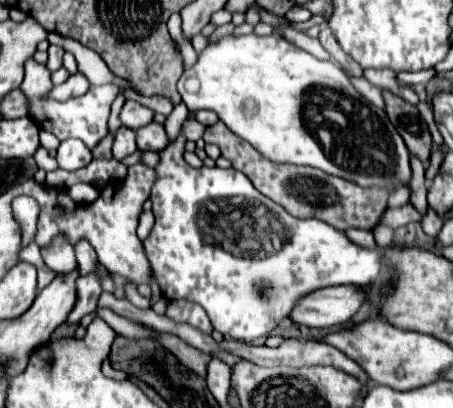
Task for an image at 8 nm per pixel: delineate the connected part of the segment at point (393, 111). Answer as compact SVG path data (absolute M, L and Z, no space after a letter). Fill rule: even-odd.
M383 90L383 98L387 104L385 112L387 112L389 120L393 120L397 132L403 136L411 156L415 156L423 164L427 164L429 156L431 156L433 140L431 140L431 132L427 128L427 122L421 120L417 106L409 104L403 98L399 98L391 92L385 92L385 90Z

